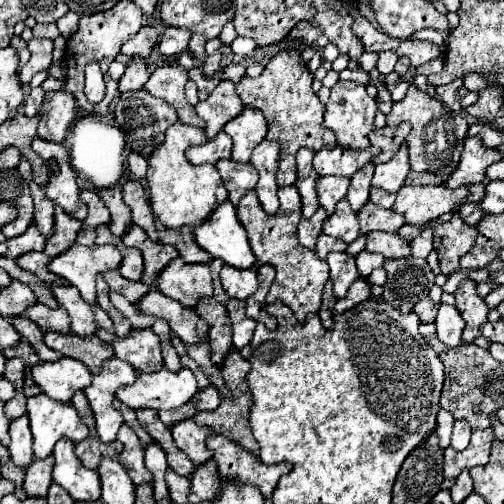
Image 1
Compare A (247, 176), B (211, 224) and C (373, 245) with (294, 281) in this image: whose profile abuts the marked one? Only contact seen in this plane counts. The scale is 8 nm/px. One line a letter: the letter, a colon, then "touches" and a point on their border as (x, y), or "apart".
A: touches (243, 195)
B: touches (246, 235)
C: apart

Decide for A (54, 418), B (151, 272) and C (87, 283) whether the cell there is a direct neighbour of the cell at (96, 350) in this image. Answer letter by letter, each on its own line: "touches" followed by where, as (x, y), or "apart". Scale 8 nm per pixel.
A: apart
B: apart
C: apart

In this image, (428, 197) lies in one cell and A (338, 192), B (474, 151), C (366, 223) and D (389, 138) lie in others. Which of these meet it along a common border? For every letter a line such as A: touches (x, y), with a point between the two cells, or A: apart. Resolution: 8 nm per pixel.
A: apart
B: touches (453, 188)
C: touches (399, 213)
D: apart

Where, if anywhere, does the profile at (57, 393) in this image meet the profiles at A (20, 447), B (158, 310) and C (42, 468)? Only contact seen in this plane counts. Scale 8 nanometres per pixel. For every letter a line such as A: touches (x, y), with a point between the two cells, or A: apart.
A: apart
B: apart
C: apart

